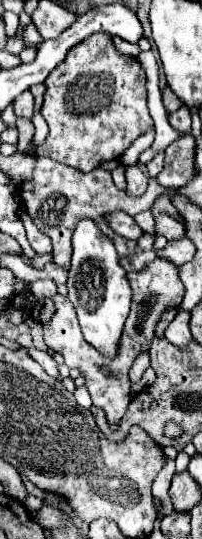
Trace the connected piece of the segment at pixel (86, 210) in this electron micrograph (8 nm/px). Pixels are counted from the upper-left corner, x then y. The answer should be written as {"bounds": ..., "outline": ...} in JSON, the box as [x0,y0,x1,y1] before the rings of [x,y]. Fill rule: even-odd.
{"bounds":[19,159,173,267],"outline":[[[37,159],[37,169],[33,173],[33,179],[23,183],[19,187],[19,197],[29,209],[29,215],[33,217],[35,225],[47,233],[53,241],[53,255],[55,263],[67,267],[71,261],[71,237],[73,229],[81,219],[93,219],[95,225],[114,243],[118,254],[125,257],[129,254],[127,239],[115,234],[103,221],[103,215],[109,211],[125,211],[129,215],[137,215],[145,209],[151,209],[155,197],[159,193],[173,193],[161,189],[161,185],[155,178],[150,178],[148,188],[141,197],[129,197],[125,191],[119,191],[113,183],[109,170],[93,169],[89,173],[83,173],[79,169],[73,169],[65,163],[57,163],[53,159]]]}

